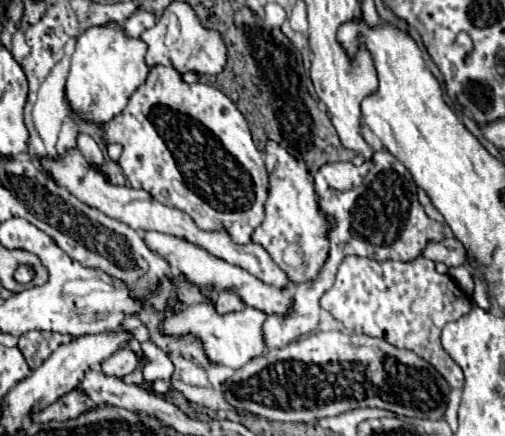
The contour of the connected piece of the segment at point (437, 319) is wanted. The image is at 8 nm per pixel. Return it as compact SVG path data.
M349 255L339 265L331 291L321 297L321 309L329 311L345 329L357 329L357 333L381 337L397 349L413 351L417 357L431 363L453 389L463 387L459 365L455 365L441 347L441 329L447 321L463 315L463 291L449 275L437 273L433 261L417 257L409 263L379 263Z

